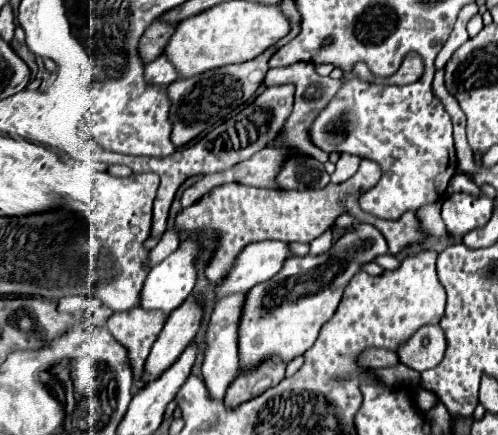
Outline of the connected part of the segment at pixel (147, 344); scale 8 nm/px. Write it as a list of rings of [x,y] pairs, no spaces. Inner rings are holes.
[[[132,308],[126,312],[114,312],[108,318],[108,330],[116,336],[116,340],[120,340],[120,344],[128,344],[136,388],[142,388],[140,376],[144,370],[144,362],[162,326],[164,326],[164,316],[160,316],[158,312],[150,316],[150,312],[144,312],[140,308]]]

